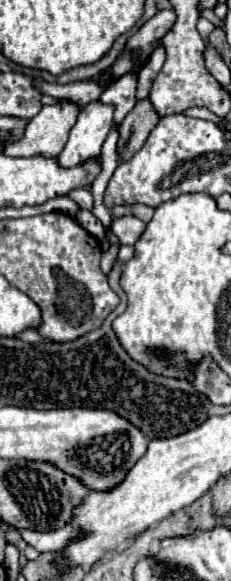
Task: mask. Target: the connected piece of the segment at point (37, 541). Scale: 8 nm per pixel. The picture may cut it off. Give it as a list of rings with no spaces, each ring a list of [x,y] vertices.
[[[66,524],[64,528],[50,532],[36,532],[22,528],[20,536],[38,552],[58,552],[60,548],[64,548],[64,544],[68,544],[68,540],[72,540],[72,536],[76,536],[76,528],[72,528],[72,524]]]

